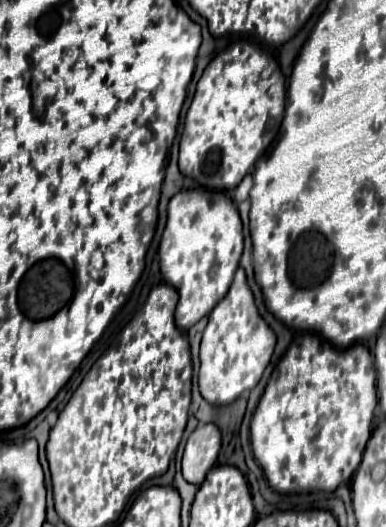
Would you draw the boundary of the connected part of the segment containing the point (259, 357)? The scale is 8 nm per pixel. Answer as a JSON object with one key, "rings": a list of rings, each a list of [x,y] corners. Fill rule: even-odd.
{"rings":[[[240,267],[226,297],[212,309],[200,343],[200,393],[212,405],[228,405],[258,385],[274,353],[276,335],[260,317],[246,273]]]}

